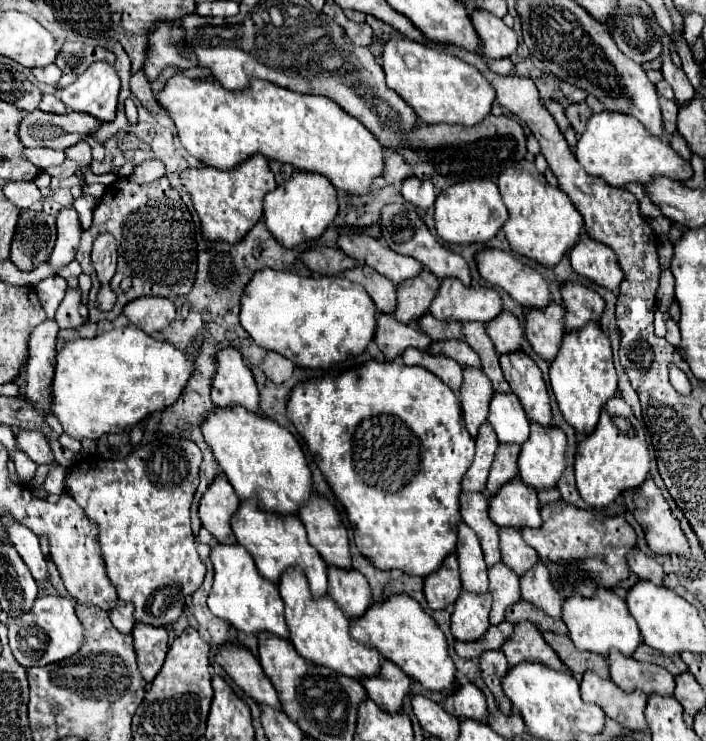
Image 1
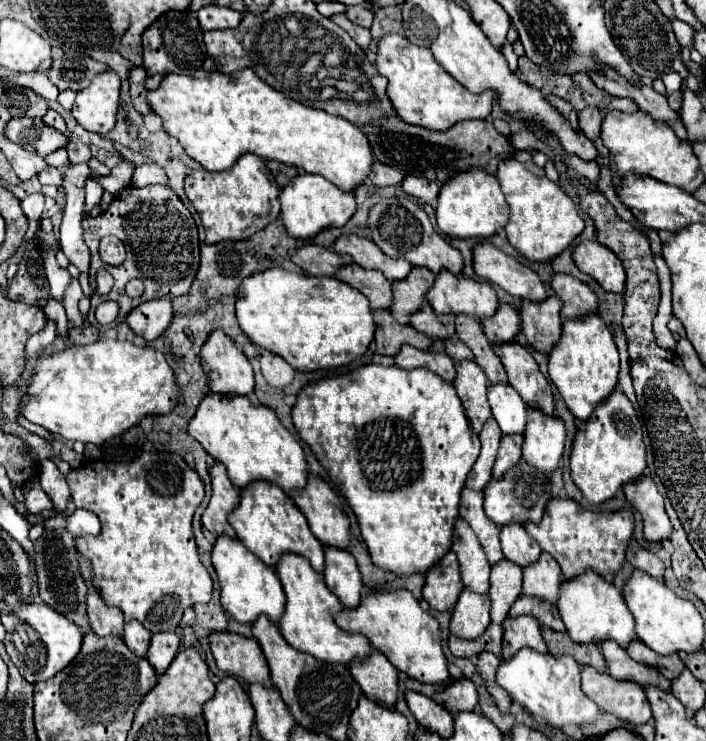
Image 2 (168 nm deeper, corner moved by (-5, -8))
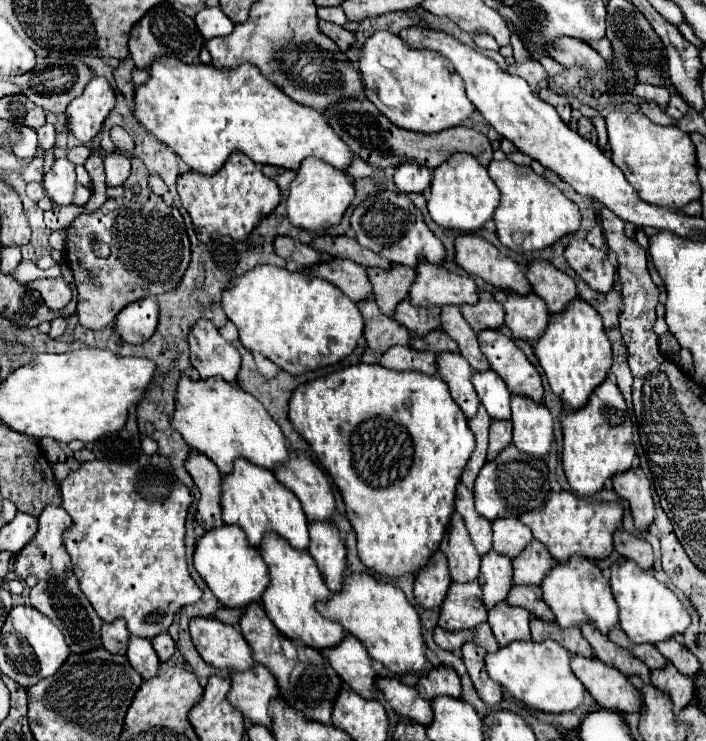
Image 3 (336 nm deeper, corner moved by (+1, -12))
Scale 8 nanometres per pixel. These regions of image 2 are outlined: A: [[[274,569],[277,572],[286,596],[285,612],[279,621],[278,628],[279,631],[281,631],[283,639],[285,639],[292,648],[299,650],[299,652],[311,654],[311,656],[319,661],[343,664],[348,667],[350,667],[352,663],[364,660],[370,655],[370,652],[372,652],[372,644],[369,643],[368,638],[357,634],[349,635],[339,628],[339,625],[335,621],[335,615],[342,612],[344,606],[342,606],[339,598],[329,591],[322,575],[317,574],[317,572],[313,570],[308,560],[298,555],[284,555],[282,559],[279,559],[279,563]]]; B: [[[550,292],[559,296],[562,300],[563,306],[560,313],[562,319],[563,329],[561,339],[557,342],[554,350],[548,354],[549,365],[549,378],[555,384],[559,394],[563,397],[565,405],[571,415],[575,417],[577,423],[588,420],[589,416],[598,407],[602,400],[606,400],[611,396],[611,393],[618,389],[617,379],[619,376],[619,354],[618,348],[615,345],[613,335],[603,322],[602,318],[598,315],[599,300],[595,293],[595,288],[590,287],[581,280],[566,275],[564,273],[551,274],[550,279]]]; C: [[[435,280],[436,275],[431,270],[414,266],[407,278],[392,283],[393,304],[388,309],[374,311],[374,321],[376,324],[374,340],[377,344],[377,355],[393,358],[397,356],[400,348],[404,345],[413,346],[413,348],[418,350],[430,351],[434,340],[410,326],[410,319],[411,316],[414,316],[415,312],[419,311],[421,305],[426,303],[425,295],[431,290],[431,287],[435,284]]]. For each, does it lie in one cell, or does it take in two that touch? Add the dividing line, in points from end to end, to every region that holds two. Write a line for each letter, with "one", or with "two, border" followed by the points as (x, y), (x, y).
A: one
B: two, border (597, 313), (594, 312), (577, 319), (562, 321)
C: two, border (387, 309), (397, 321), (409, 324)

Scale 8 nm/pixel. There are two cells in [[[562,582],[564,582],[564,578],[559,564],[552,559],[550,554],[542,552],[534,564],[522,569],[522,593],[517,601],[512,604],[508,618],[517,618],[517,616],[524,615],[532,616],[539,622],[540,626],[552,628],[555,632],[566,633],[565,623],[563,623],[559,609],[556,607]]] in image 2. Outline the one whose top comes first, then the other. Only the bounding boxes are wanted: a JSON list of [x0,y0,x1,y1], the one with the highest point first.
[[522,552,564,605],[508,593,566,633]]

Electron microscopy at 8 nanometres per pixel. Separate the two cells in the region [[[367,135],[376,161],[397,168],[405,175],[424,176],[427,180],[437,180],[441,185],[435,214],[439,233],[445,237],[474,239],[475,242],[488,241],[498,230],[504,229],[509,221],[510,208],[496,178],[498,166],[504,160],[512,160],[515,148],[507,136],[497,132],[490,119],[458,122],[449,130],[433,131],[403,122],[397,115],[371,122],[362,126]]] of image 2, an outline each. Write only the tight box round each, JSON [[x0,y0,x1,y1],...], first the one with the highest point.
[[361,115,516,186],[435,168,510,241]]

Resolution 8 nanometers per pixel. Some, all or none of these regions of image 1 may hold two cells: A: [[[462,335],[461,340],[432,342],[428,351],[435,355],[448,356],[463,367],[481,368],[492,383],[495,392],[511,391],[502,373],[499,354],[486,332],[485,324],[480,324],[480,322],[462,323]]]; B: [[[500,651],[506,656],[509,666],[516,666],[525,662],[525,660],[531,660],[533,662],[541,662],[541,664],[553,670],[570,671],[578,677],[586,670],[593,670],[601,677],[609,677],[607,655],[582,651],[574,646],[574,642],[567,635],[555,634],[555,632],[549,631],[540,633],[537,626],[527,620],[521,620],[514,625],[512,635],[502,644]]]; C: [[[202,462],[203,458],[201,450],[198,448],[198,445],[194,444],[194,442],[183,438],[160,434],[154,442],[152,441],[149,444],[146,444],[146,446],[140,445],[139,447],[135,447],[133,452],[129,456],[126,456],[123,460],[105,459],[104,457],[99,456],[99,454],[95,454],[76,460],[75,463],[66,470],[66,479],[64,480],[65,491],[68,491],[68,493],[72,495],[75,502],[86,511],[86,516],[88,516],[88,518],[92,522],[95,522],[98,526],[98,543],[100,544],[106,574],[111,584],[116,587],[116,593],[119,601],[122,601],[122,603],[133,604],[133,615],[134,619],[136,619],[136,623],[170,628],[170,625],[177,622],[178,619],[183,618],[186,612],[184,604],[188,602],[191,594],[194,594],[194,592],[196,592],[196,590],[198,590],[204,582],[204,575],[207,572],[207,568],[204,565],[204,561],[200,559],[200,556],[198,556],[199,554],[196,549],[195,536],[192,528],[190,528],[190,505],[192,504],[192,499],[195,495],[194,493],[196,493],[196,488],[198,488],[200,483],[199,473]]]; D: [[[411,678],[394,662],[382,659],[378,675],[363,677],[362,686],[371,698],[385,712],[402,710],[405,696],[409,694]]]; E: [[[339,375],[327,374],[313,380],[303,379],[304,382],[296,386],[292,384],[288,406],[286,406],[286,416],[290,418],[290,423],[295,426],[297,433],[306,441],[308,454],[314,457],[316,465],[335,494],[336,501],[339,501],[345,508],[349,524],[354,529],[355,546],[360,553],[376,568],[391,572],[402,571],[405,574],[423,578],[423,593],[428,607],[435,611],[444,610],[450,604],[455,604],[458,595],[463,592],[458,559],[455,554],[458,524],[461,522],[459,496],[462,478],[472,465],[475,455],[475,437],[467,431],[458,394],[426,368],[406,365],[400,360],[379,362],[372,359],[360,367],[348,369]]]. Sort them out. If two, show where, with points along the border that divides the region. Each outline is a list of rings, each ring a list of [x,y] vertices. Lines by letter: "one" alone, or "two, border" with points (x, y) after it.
A: two, border (463, 338), (479, 357), (481, 367)
B: two, border (541, 633), (543, 639), (568, 670)
C: one
D: one
E: two, border (454, 551), (451, 551), (434, 571), (423, 578)

